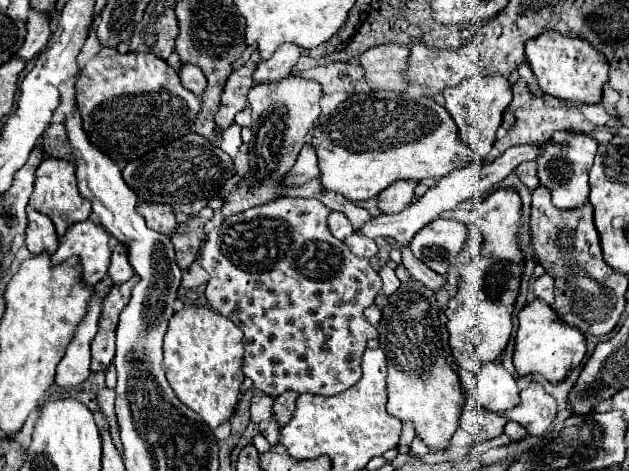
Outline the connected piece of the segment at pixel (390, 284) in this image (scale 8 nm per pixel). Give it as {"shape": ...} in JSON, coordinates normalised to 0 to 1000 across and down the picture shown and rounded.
{"shape":[[[609,567],[609,571],[603,575],[603,588],[609,592],[609,626],[612,626],[612,631],[622,631],[622,626],[638,609],[634,592],[628,588],[628,575],[618,571],[618,567]]]}

